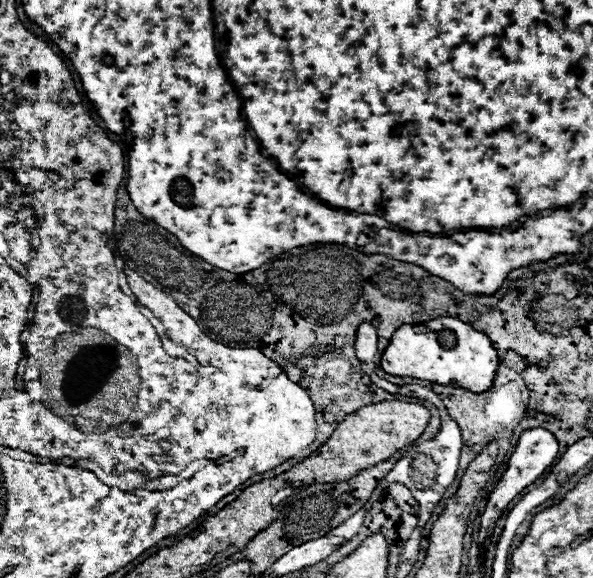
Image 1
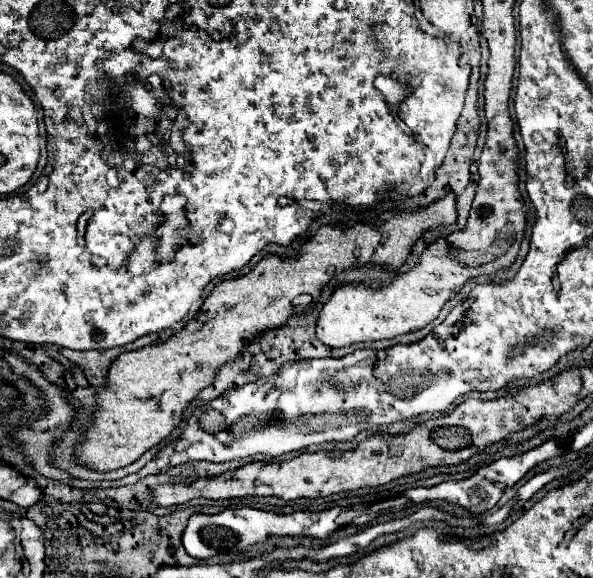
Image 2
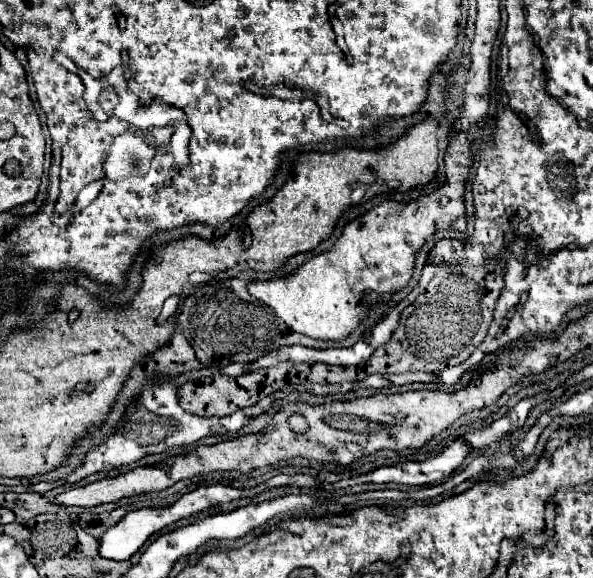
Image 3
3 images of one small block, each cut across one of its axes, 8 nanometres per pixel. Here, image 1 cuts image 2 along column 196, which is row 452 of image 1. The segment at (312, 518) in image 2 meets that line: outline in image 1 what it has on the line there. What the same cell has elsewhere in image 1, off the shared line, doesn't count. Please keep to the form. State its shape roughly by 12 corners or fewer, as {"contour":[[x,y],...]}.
{"contour":[[546,428],[522,432],[482,522],[502,510],[558,458]]}

